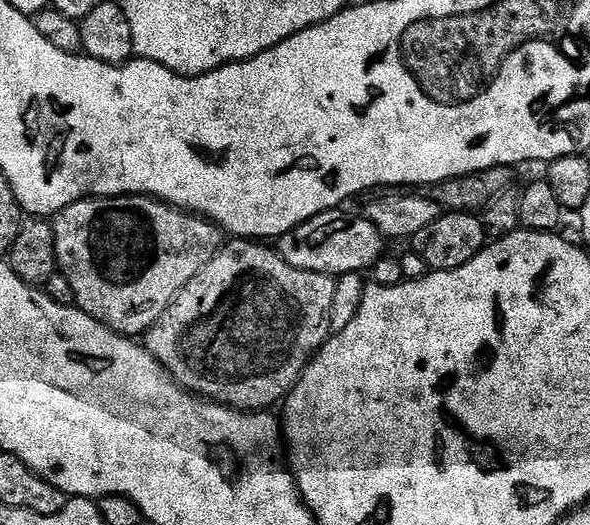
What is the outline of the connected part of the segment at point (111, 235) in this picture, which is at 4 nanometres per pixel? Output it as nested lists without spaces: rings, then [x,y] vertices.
[[[84,197],[56,214],[51,224],[57,267],[75,291],[77,308],[114,333],[132,338],[148,333],[159,315],[167,311],[175,295],[179,295],[179,291],[183,291],[183,287],[187,287],[187,283],[211,263],[223,244],[222,230],[213,222],[158,201],[156,197]]]

